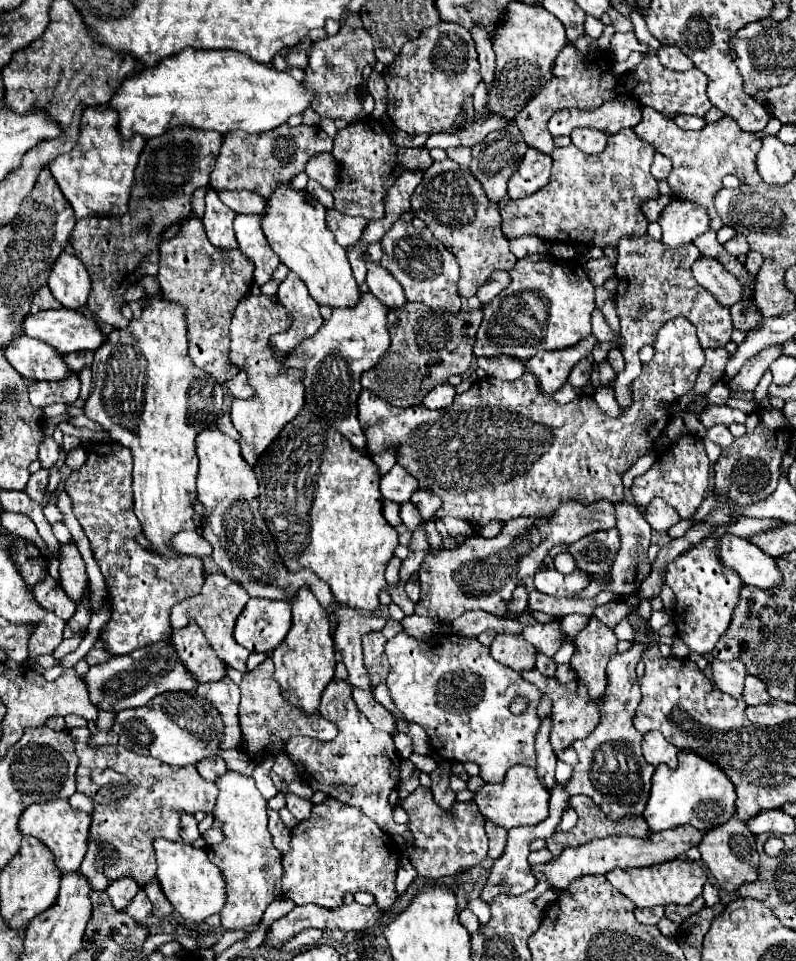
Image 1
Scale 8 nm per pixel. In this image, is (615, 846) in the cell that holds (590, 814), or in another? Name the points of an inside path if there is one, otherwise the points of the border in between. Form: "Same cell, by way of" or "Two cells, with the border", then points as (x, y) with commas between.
Two cells, with the border (554, 858), (559, 857), (566, 847), (584, 845), (584, 843), (589, 843), (594, 839), (611, 836), (647, 838), (650, 833)

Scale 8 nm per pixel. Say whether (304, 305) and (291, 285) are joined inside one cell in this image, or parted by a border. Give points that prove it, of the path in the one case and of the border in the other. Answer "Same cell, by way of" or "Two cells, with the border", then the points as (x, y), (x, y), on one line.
Same cell, by way of (292, 298)

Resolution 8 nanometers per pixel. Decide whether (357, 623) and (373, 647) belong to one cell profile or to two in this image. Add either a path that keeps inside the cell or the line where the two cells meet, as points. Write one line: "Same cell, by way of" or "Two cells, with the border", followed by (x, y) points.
Two cells, with the border (375, 686), (371, 684), (370, 674), (364, 665), (361, 640), (365, 634), (370, 634), (372, 631), (381, 631)

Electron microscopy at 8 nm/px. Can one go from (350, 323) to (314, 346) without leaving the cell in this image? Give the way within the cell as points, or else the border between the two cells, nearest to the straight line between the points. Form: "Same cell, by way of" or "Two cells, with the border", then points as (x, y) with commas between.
Same cell, by way of (334, 331)

